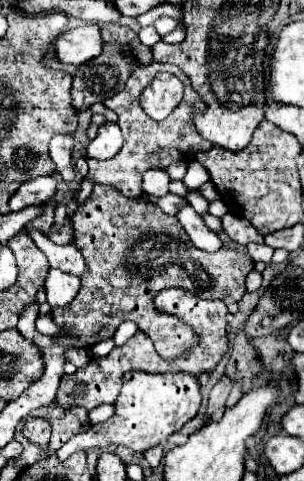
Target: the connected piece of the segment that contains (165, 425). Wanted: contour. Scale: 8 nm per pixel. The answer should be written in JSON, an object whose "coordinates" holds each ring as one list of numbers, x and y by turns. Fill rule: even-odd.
{"coordinates":[[127,372,123,374,123,390,115,400,115,414,103,422,91,426,85,434,77,434,61,450,57,458,65,460,75,450,89,448,109,448,109,446,127,446,133,452,145,452,153,446,159,446,177,432,185,422,189,422,201,404,199,382,193,374,149,374,149,372]]}

